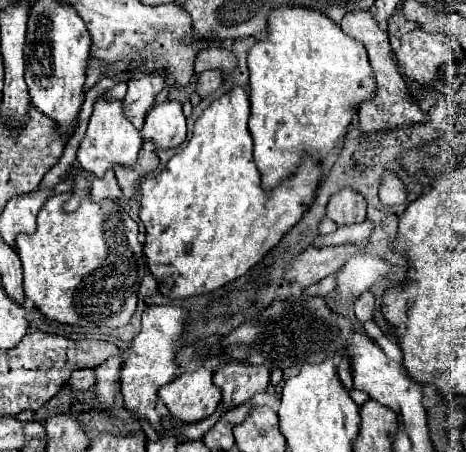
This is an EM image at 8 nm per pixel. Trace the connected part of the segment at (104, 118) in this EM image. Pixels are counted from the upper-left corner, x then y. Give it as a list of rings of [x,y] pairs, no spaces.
[[[100,95],[94,103],[94,111],[92,111],[92,117],[88,123],[88,131],[86,131],[86,135],[78,147],[78,163],[86,171],[102,177],[106,173],[106,169],[110,169],[116,163],[134,165],[138,159],[140,147],[142,147],[140,129],[136,129],[130,123],[130,119],[124,115],[122,101],[114,99],[110,95]]]

